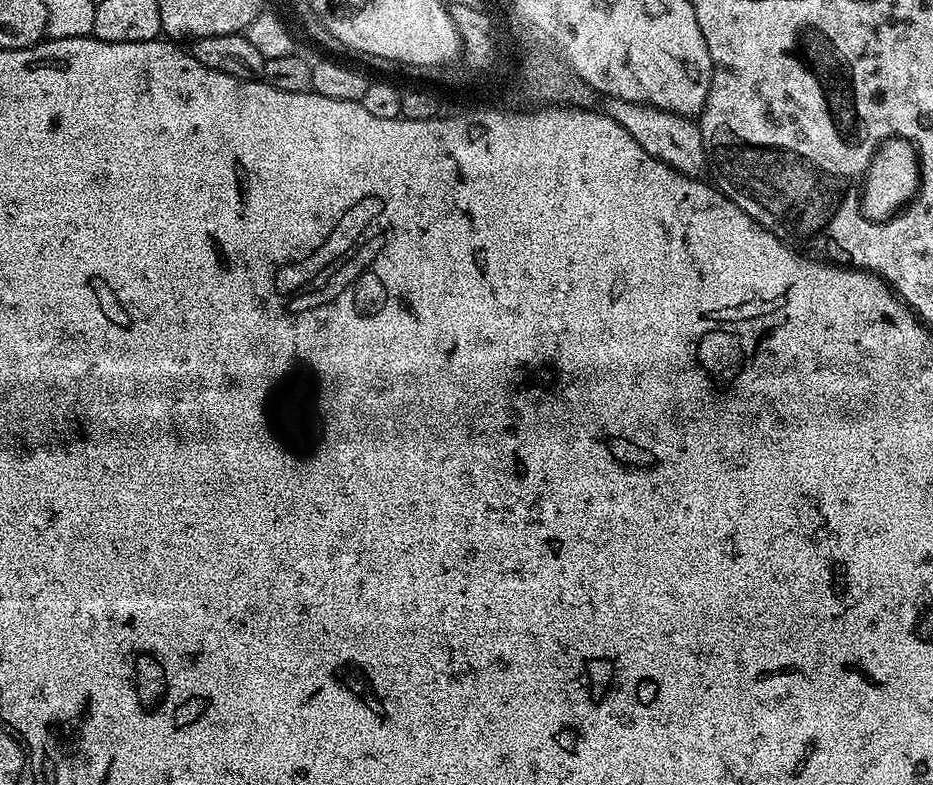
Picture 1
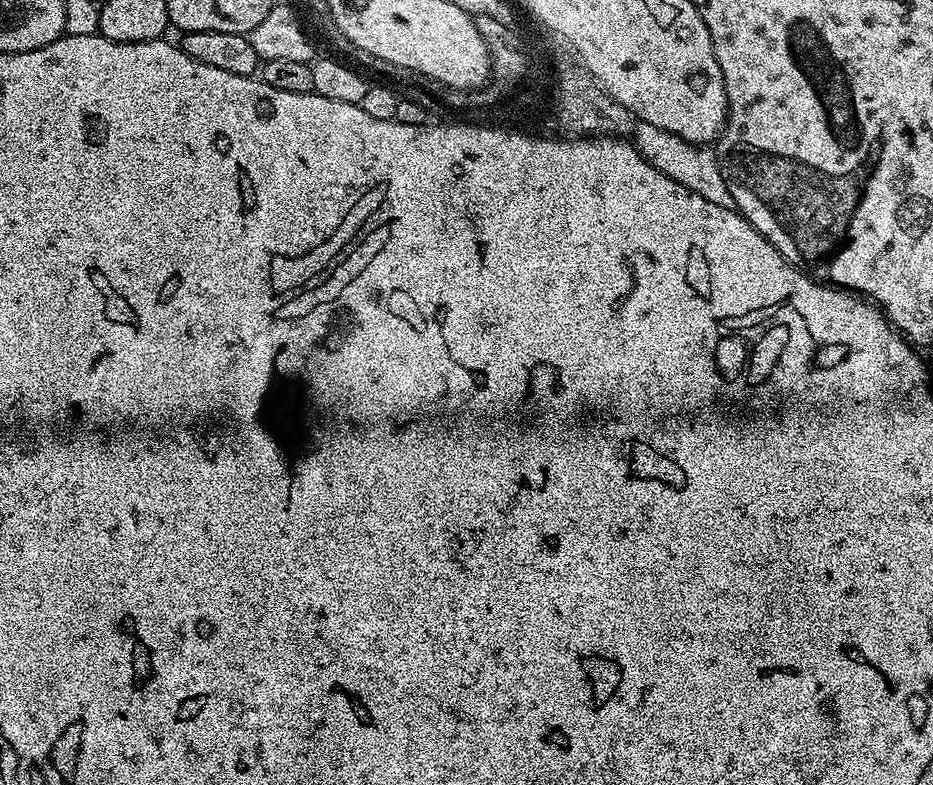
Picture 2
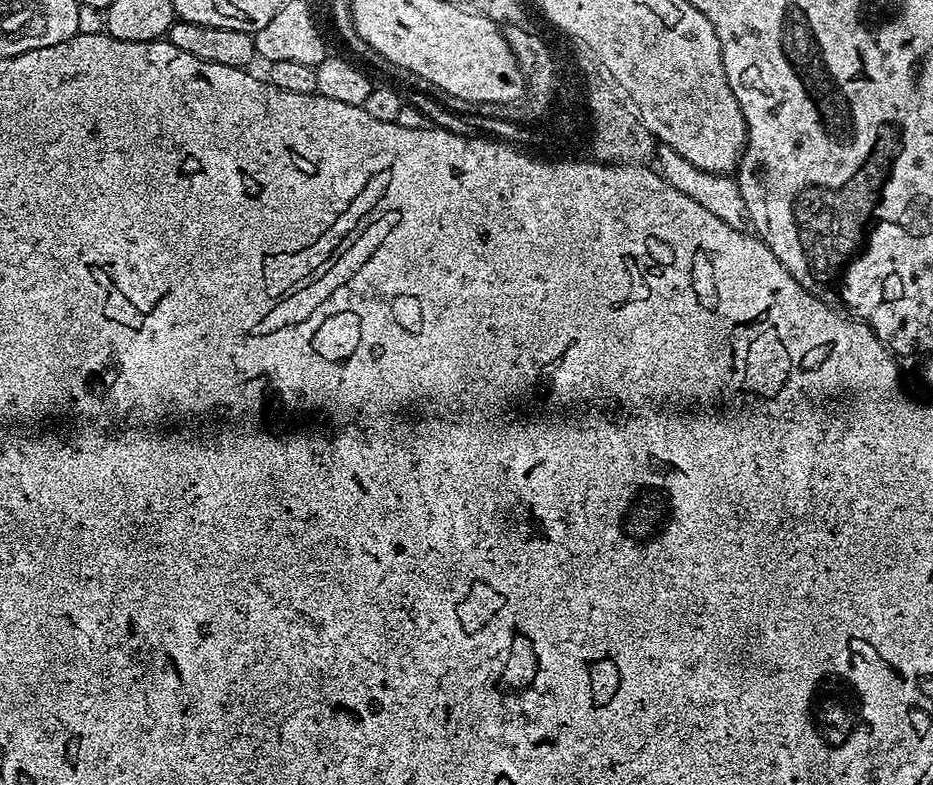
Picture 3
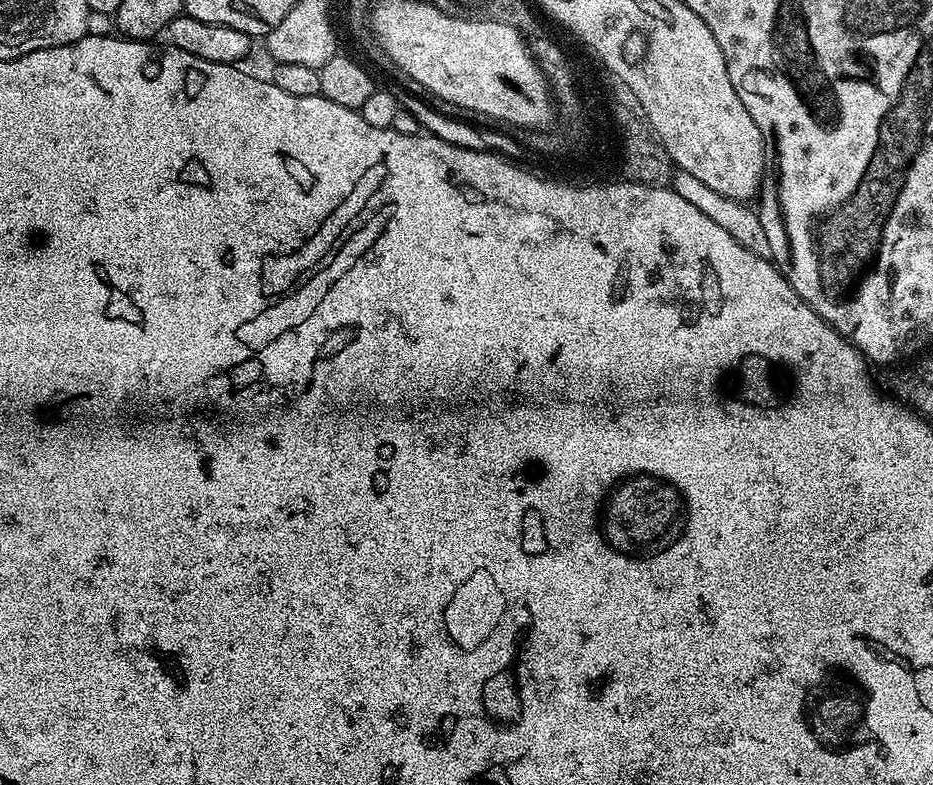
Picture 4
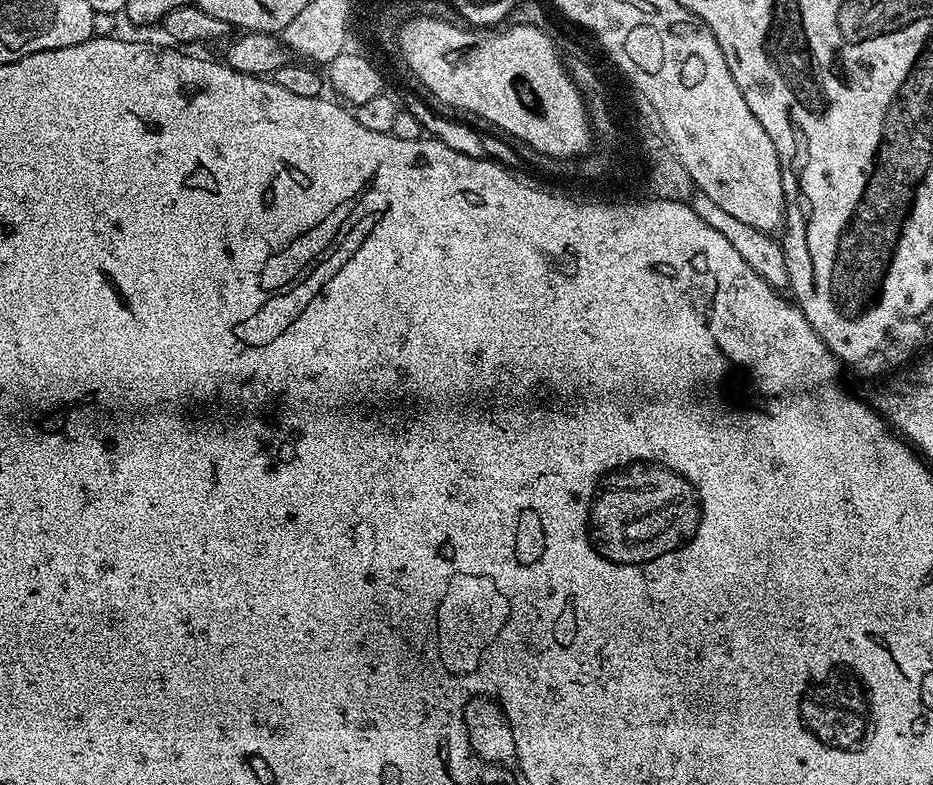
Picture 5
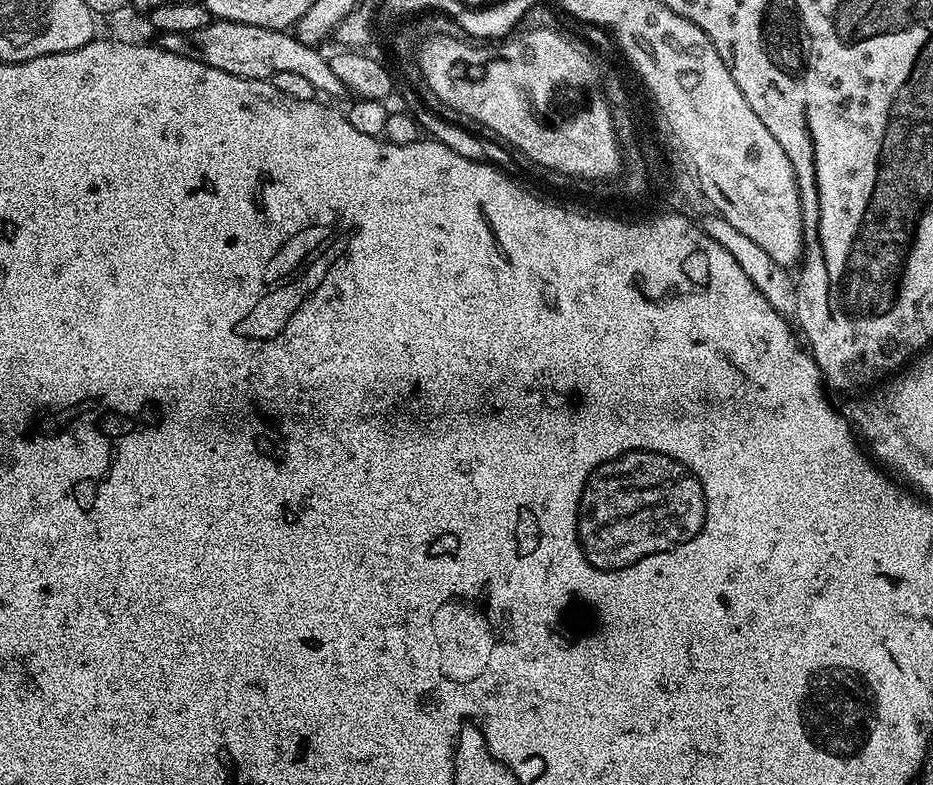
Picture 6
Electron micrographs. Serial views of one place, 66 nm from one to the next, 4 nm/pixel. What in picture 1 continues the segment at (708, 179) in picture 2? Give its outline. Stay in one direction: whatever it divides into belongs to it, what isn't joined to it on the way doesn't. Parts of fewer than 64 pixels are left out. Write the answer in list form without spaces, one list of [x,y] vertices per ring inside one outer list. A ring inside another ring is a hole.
[[[609,99],[607,101],[606,114],[646,150],[656,160],[661,160],[666,166],[678,170],[684,176],[701,175],[700,171],[705,171],[708,164],[708,156],[704,153],[704,143],[700,133],[700,125],[693,119],[686,116],[679,116],[673,112],[663,112],[657,108],[651,108],[645,104],[635,104],[625,100]]]

